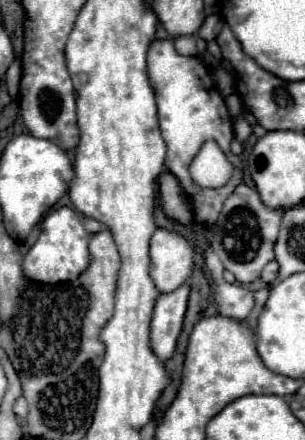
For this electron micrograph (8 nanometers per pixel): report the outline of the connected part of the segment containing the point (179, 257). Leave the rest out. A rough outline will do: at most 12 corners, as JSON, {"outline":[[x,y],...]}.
{"outline":[[173,232],[151,238],[151,278],[159,294],[183,286],[191,244]]}

